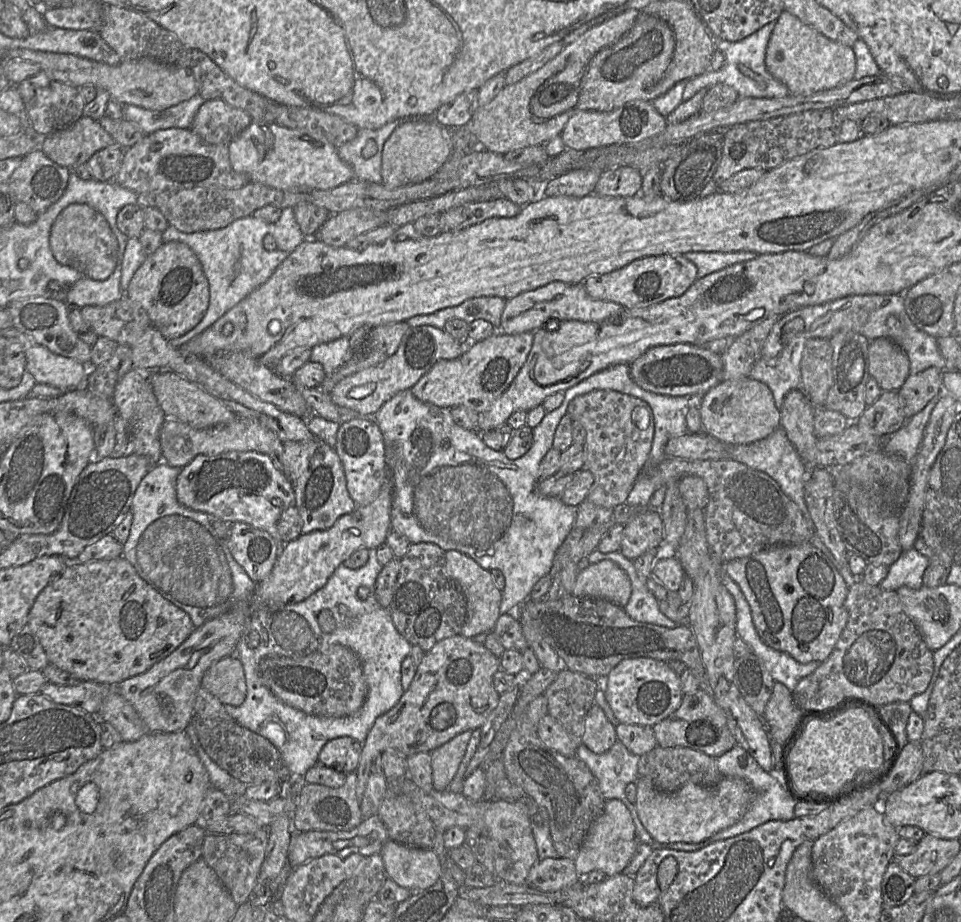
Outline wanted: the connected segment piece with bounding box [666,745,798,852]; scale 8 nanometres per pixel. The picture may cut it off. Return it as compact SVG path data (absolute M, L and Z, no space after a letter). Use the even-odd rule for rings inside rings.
M735 745L733 748L725 752L724 754L714 757L716 761L716 766L724 777L738 777L745 780L750 786L756 791L756 796L754 801L750 804L746 813L743 817L738 820L732 826L721 830L709 838L699 842L699 843L687 843L687 842L673 842L666 843L668 848L677 848L680 851L697 851L705 846L712 844L718 840L725 840L728 838L735 837L742 833L748 832L751 829L767 822L770 820L791 820L794 818L794 807L798 801L790 794L785 782L782 777L782 773L779 772L781 777L781 782L777 777L773 776L770 772L763 770L757 761L748 754L742 747Z

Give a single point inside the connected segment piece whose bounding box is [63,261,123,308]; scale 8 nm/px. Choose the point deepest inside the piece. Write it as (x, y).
(85, 292)

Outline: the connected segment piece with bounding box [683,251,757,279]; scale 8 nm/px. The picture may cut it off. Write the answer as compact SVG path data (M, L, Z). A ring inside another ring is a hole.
M750 251L689 252L683 256L696 265L699 279L730 265L754 259L757 254Z

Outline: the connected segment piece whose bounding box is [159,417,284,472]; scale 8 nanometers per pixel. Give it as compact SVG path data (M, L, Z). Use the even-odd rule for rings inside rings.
M238 417L228 425L206 429L195 429L176 419L167 418L161 427L159 441L162 461L172 467L184 468L199 455L216 456L232 451L255 451L269 456L274 466L284 472L284 443L280 441L275 433L263 427L258 421L250 418Z

